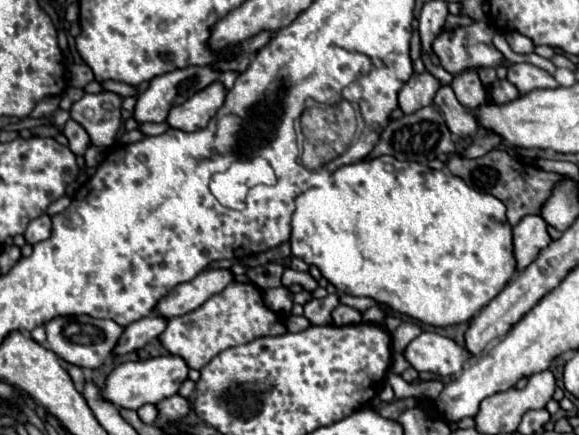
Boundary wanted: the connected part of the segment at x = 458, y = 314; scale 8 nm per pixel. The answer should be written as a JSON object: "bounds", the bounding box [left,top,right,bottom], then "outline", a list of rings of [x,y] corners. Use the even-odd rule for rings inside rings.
{"bounds":[291,156,517,326],"outline":[[[381,156],[371,162],[357,162],[351,166],[339,168],[335,174],[331,174],[331,180],[325,186],[311,188],[303,192],[295,200],[295,212],[291,218],[291,252],[293,256],[299,256],[307,264],[313,264],[321,270],[321,274],[341,292],[351,294],[351,296],[367,296],[373,298],[377,304],[389,306],[391,310],[409,316],[413,320],[419,320],[421,324],[429,326],[451,326],[451,324],[463,324],[467,322],[473,314],[477,314],[481,308],[485,308],[505,286],[507,280],[511,280],[517,272],[515,266],[515,256],[513,256],[513,234],[511,234],[511,224],[507,222],[505,216],[505,204],[491,196],[491,194],[481,194],[473,188],[469,188],[461,178],[453,174],[445,174],[441,170],[431,170],[427,166],[421,166],[417,162],[399,162],[393,156]]]}

